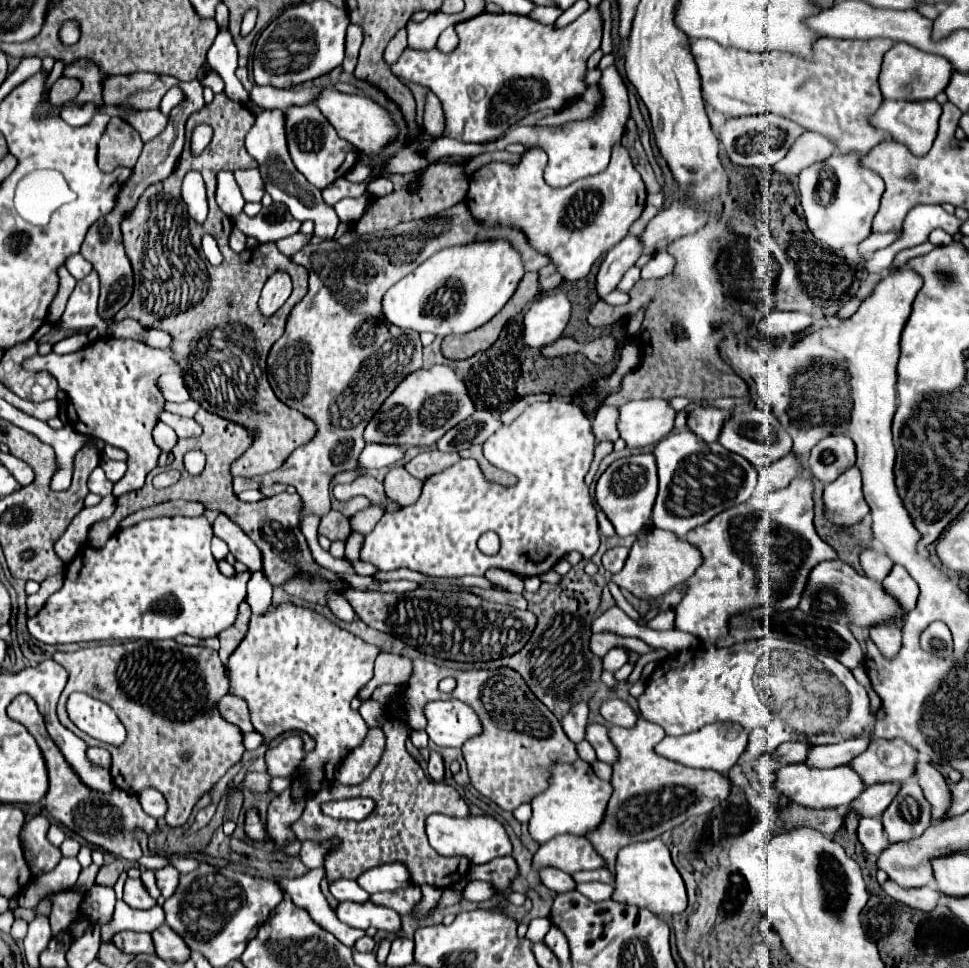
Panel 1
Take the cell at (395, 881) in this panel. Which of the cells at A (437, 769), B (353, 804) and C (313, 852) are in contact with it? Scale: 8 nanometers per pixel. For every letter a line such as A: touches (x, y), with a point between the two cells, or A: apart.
A: apart
B: apart
C: apart

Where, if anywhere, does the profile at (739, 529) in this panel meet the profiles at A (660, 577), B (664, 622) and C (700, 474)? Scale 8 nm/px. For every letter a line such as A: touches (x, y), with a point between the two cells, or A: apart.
A: touches (700, 557)
B: touches (674, 618)
C: touches (705, 523)

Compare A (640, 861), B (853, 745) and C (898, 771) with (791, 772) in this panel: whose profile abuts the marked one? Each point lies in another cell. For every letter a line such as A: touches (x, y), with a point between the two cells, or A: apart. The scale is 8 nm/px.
A: apart
B: touches (825, 768)
C: touches (858, 773)

